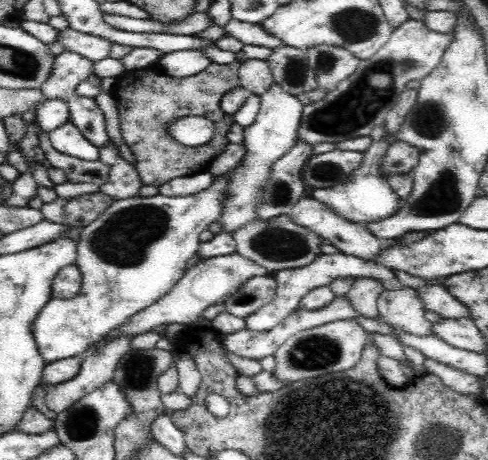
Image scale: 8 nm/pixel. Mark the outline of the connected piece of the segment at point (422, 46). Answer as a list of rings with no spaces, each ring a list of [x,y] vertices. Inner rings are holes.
[[[413,18],[402,22],[393,29],[386,45],[383,45],[372,57],[360,60],[358,69],[348,79],[340,81],[338,87],[326,93],[320,101],[303,107],[297,142],[306,142],[314,147],[318,143],[333,142],[335,144],[346,139],[370,136],[374,127],[384,124],[386,115],[392,109],[394,102],[407,89],[406,84],[413,79],[420,81],[426,77],[442,61],[444,51],[448,49],[450,43],[452,43],[452,32],[432,31],[424,26],[424,22]]]

